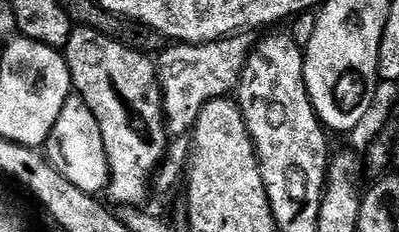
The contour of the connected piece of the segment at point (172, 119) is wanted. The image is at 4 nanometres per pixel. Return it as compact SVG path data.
M182 42L166 45L160 51L157 63L157 78L161 81L161 97L165 103L165 121L170 135L188 135L197 125L197 117L207 103L216 98L232 95L236 91L241 74L245 68L239 68L240 74L235 74L235 80L225 82L221 86L211 88L211 74L199 72L199 42Z

